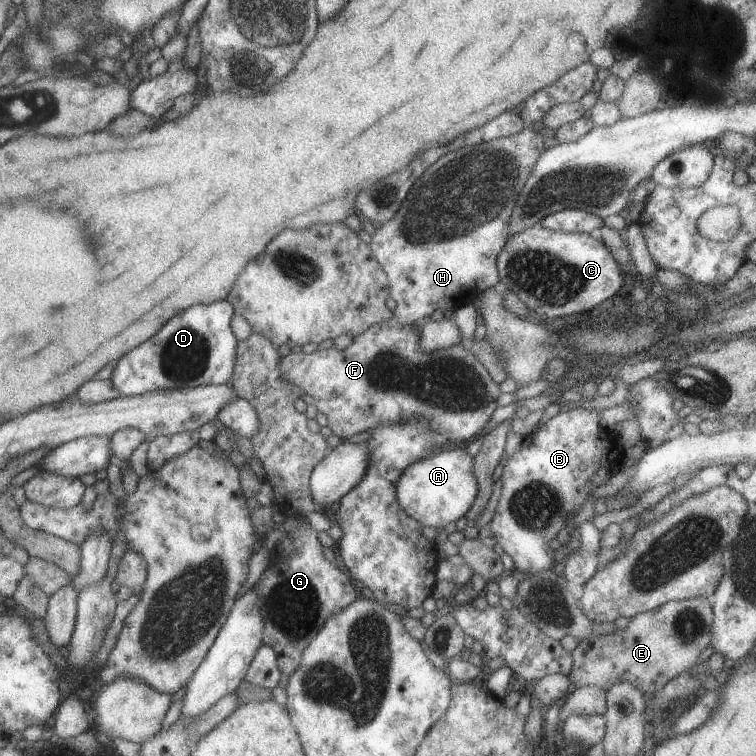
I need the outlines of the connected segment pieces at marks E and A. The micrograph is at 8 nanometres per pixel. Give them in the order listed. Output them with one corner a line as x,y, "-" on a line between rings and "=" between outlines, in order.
703,597
683,599
680,601
667,601
657,608
636,614
634,617
630,618
627,626
622,629
617,628
613,632
608,632
604,635
592,636
591,640
584,638
582,641
578,641
576,647
570,652
572,656
572,667
567,674
570,683
573,684
575,689
585,685
591,685
606,692
608,688
611,688
618,682
627,681
630,685
633,685
637,690
639,690
639,692
642,692
644,695
650,695
652,692
661,690
661,687
666,682
669,682
669,680
674,676
677,676
681,671
687,671
691,666
695,665
695,662
697,662
697,656
699,656
699,654
701,654
701,652
703,652
703,650
705,650
705,648
710,644
710,629
712,628
712,622
712,606
709,605
=
465,448
441,450
411,463
396,480
398,505
421,527
443,528
464,516
475,500
478,484
472,473
473,457

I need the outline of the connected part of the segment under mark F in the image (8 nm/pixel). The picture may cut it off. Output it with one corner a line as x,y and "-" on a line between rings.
391,317
372,324
365,332
352,337
351,344
343,350
331,346
311,354
289,353
279,359
278,369
283,380
311,396
316,410
325,414
326,426
337,438
347,438
377,424
403,421
413,414
425,418
430,425
437,425
437,430
449,443
475,438
477,432
487,424
491,412
499,407
494,401
500,393
498,384
461,344
423,353
418,347
418,332
412,324
404,325

